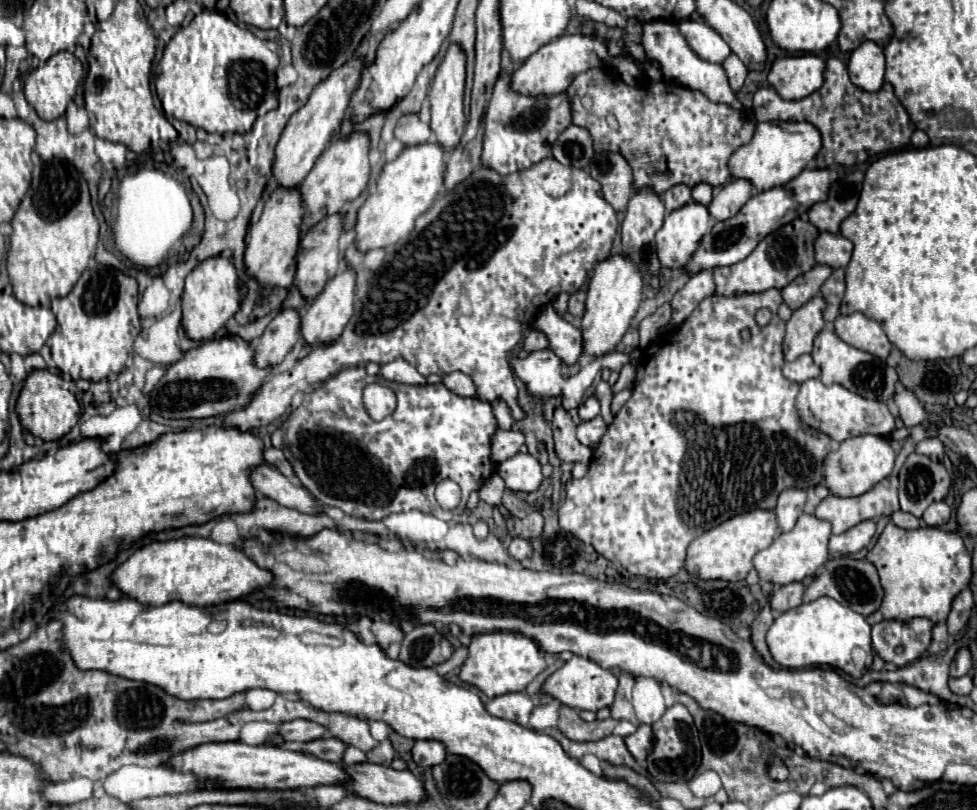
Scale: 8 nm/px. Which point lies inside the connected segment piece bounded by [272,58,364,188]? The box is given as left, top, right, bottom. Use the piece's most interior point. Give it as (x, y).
(312, 127)

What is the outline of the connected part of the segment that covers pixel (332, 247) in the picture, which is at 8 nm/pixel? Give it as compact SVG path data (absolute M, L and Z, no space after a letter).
M334 214L334 216L326 216L322 222L312 226L306 232L306 236L300 240L296 286L306 300L316 298L324 290L324 284L336 274L340 264L340 250L338 250L340 234L342 234L342 214Z

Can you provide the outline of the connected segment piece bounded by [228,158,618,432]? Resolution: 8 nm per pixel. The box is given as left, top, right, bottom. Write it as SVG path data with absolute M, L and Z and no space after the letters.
M544 158L542 162L534 164L532 168L518 170L518 172L508 174L508 176L500 176L498 172L486 170L486 168L474 170L472 176L468 180L464 180L462 184L458 184L452 192L448 192L444 196L438 196L438 200L434 202L434 206L416 220L414 230L406 238L402 238L394 246L386 248L386 258L384 258L386 264L382 264L382 270L362 290L358 290L356 302L354 302L354 308L356 308L354 316L346 324L344 334L340 336L340 340L336 344L332 344L332 346L318 346L318 348L314 348L306 358L302 358L288 372L280 372L280 374L272 372L272 376L268 376L268 380L264 380L264 384L260 386L260 392L256 392L256 396L252 396L252 404L248 404L248 408L240 408L240 412L232 412L228 416L228 418L232 418L232 428L236 428L240 432L248 432L250 428L268 426L272 420L276 420L278 416L282 416L288 410L290 400L292 400L292 396L298 390L304 392L310 384L326 380L328 376L340 372L344 366L364 366L368 362L386 364L386 362L392 362L396 358L408 360L422 376L428 376L428 374L446 376L450 372L460 370L460 372L468 374L474 380L476 392L478 392L476 398L488 400L488 402L494 402L494 398L502 398L502 400L508 402L508 406L512 410L512 416L514 418L522 418L524 412L520 410L520 406L516 402L518 390L516 390L516 384L514 384L514 376L512 376L512 372L508 368L508 356L510 356L508 352L522 340L524 324L530 324L534 320L536 308L540 308L544 304L550 304L560 292L568 292L568 294L578 292L584 286L584 282L590 278L590 272L594 270L594 266L610 256L612 240L614 240L616 230L618 230L618 220L616 220L614 208L610 204L606 204L598 196L598 190L600 190L600 184L596 180L592 180L590 174L586 174L580 168L568 168L568 166L560 164L560 162L556 162L554 158Z

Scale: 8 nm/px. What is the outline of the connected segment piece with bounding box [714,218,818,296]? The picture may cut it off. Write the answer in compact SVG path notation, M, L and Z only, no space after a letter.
M794 220L792 224L782 226L780 230L768 234L754 252L732 266L718 266L714 268L714 282L718 296L738 296L738 294L760 294L770 288L782 290L788 286L796 276L812 270L816 266L816 258L812 252L814 238L818 236L818 228L806 220Z

